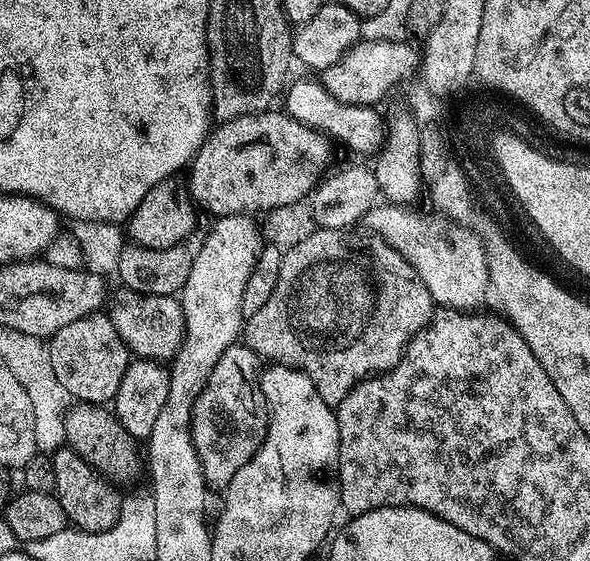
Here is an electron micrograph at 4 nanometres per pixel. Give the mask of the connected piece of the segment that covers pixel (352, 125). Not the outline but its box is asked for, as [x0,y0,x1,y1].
[284,80,386,155]

